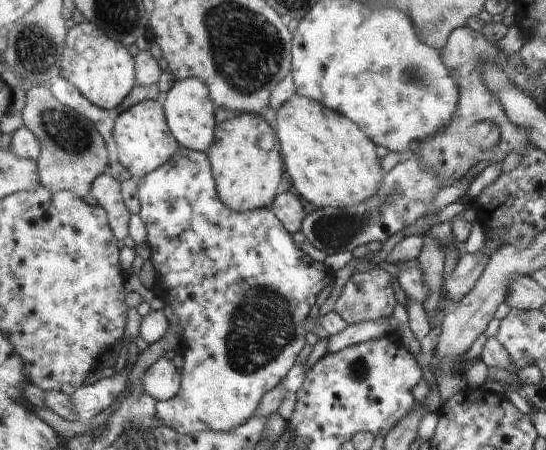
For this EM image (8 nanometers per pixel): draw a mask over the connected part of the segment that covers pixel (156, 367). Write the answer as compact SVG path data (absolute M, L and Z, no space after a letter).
M165 355L155 362L142 379L146 390L158 402L172 399L180 388L180 371Z

